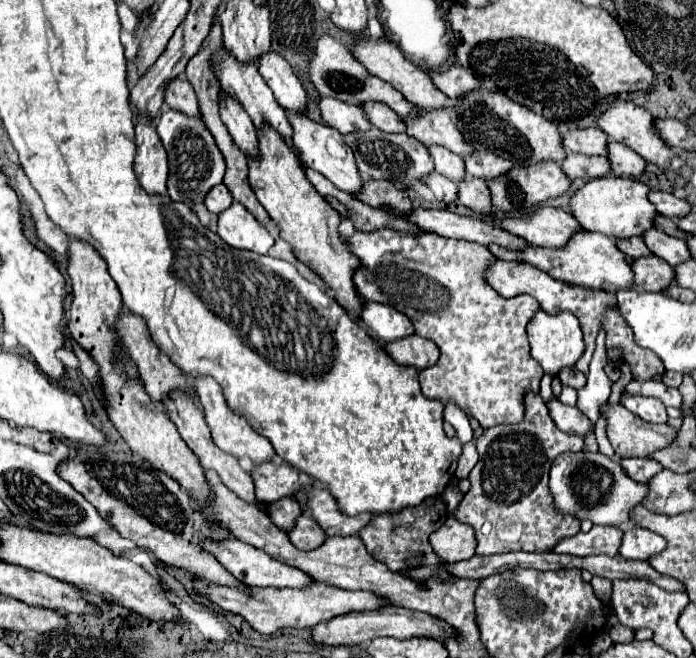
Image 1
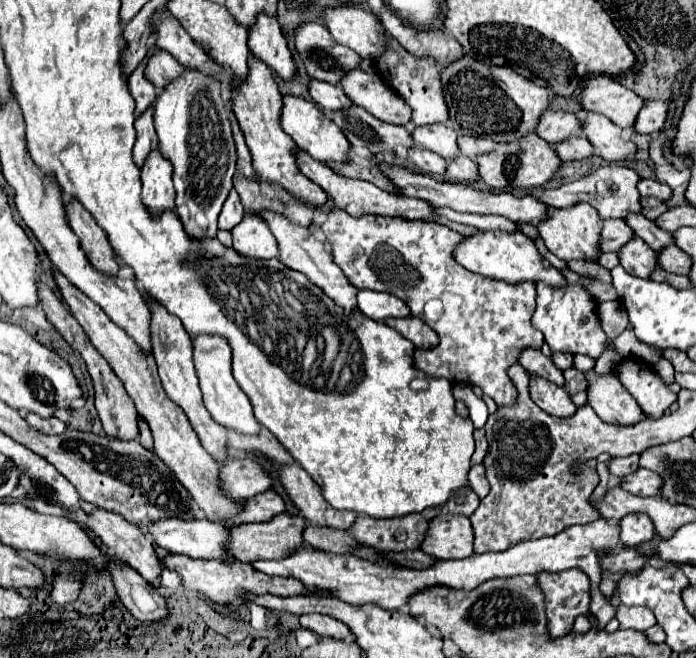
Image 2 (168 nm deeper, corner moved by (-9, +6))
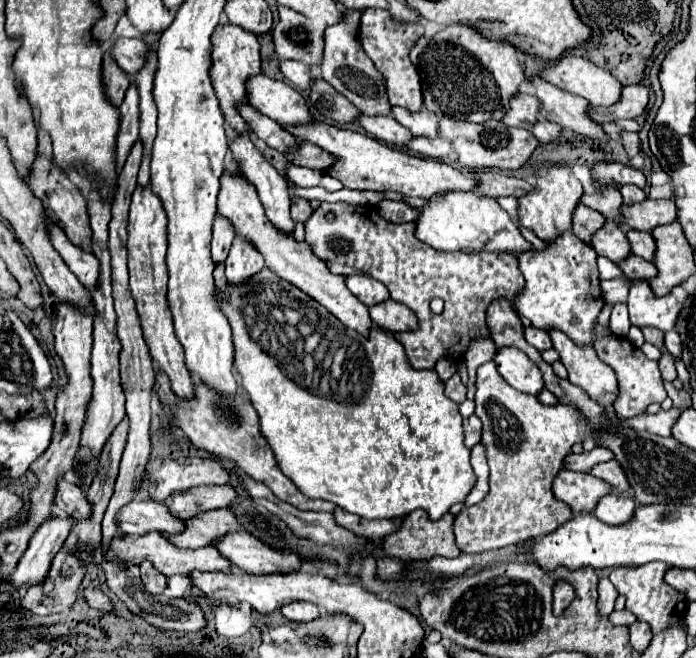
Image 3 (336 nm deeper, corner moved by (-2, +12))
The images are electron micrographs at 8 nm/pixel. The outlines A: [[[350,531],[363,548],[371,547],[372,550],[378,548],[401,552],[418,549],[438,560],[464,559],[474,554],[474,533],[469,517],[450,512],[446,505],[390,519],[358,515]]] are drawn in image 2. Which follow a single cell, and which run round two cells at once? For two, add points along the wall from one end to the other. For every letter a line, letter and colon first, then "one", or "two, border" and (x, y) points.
A: two, border (442, 507), (429, 521), (418, 549)

